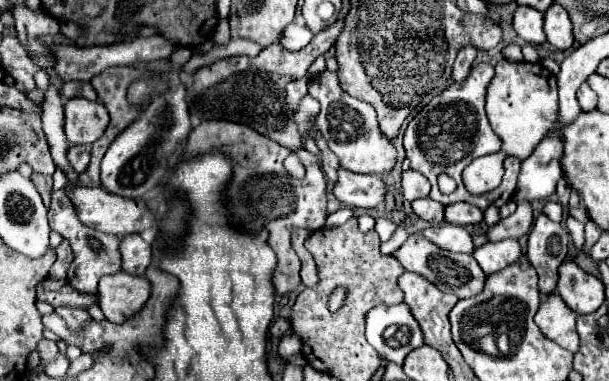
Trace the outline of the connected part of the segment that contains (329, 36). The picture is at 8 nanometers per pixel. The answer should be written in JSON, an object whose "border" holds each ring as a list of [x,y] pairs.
{"border":[[[337,19],[325,31],[319,31],[311,43],[301,51],[287,51],[281,43],[265,47],[257,57],[225,57],[213,65],[201,67],[193,75],[193,85],[189,91],[189,107],[199,113],[201,119],[227,119],[233,123],[243,123],[253,127],[255,123],[267,125],[267,129],[255,129],[261,135],[277,141],[283,147],[299,149],[301,135],[299,127],[293,123],[293,113],[285,107],[285,85],[293,79],[291,75],[305,75],[309,65],[317,55],[323,55],[333,47],[337,37],[345,27],[345,19]]]}

